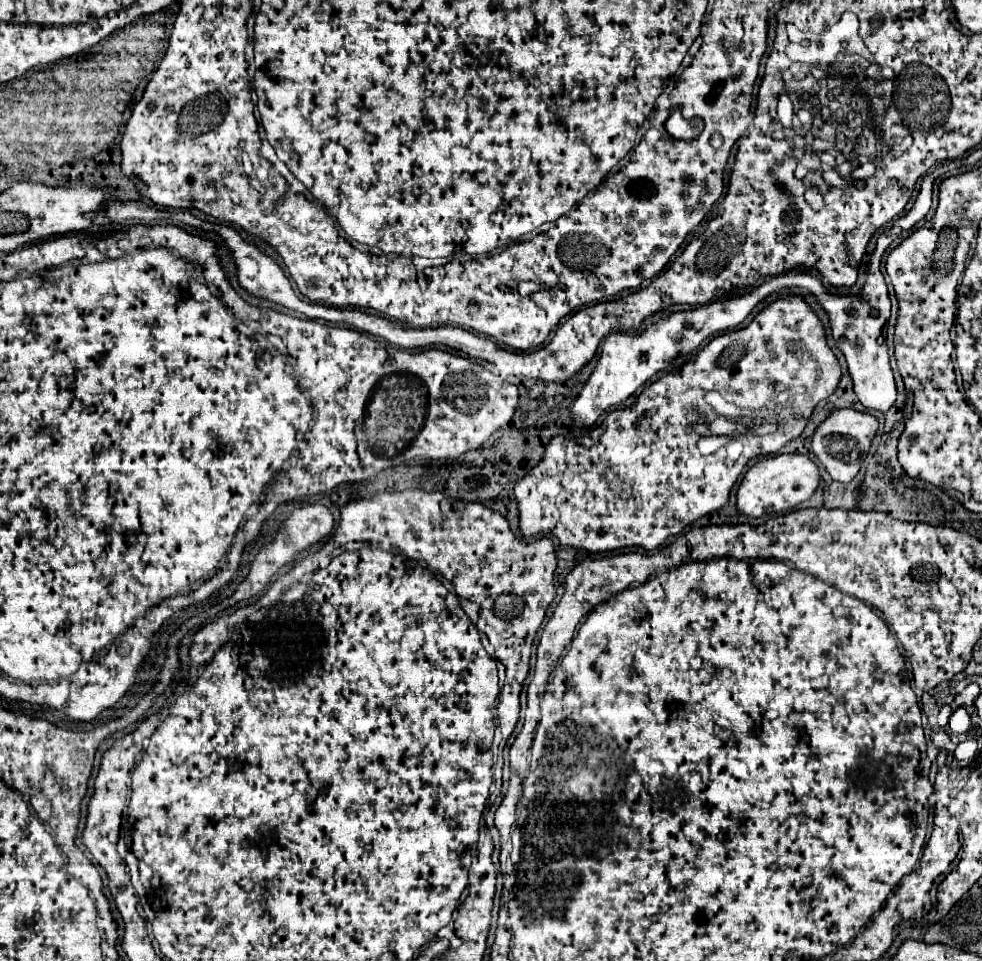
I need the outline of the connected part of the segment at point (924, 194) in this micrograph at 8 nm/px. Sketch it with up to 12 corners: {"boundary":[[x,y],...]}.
{"boundary":[[948,165],[937,167],[922,181],[914,207],[896,223],[909,231],[922,220],[932,205],[935,180],[951,170]]}

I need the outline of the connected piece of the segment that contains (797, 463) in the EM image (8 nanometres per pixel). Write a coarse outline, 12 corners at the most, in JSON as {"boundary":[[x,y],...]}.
{"boundary":[[782,453],[752,465],[738,511],[762,517],[812,497],[820,471],[808,455]]}

